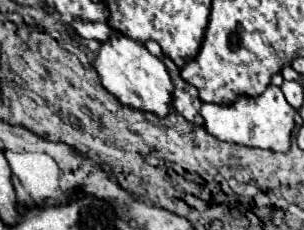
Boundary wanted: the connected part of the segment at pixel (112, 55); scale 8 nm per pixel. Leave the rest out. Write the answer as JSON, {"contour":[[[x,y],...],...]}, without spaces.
{"contour":[[[113,30],[111,38],[101,42],[101,48],[97,52],[97,58],[93,62],[95,70],[99,72],[101,84],[115,94],[123,104],[137,108],[137,110],[145,110],[145,112],[153,112],[157,116],[167,116],[171,110],[171,92],[173,92],[173,84],[169,78],[169,72],[165,68],[165,64],[155,58],[145,44],[127,38],[125,34]]]}

